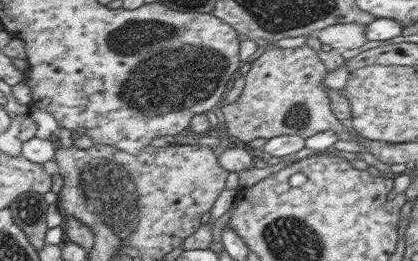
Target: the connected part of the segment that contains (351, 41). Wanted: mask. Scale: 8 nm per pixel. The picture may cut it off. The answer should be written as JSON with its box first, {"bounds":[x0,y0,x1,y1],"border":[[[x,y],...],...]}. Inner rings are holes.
{"bounds":[318,24,367,51],"border":[[[334,24],[321,29],[318,38],[321,44],[327,44],[331,48],[344,51],[353,50],[363,46],[367,41],[365,36],[365,24]]]}

